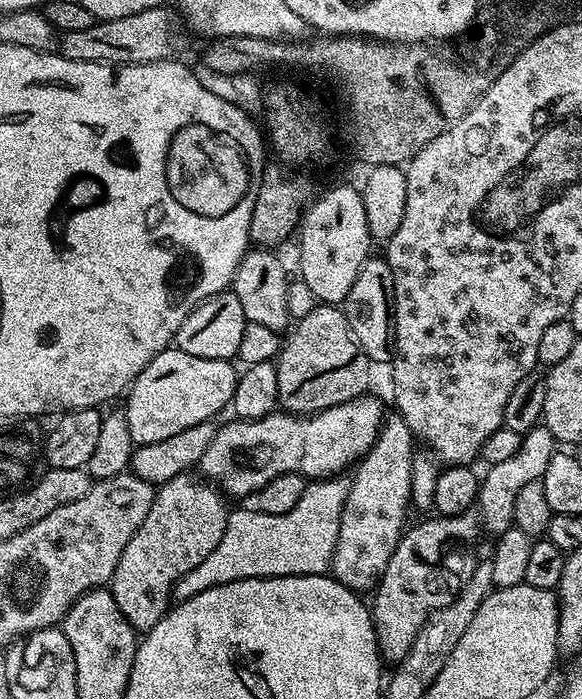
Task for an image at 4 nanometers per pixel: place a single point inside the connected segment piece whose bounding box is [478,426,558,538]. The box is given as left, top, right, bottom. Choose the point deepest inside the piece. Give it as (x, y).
(499, 488)

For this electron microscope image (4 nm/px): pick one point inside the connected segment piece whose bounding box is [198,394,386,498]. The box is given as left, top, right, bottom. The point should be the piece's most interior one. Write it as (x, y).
(245, 454)

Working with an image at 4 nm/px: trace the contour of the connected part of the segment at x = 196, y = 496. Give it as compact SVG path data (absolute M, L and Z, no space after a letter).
M188 474L170 478L170 482L156 488L156 500L150 506L150 514L146 514L134 538L126 542L126 550L122 550L122 558L118 558L118 566L110 581L110 591L114 602L118 604L118 610L137 633L143 634L158 626L160 619L168 612L176 583L182 577L196 571L202 562L209 560L214 546L222 542L222 534L226 530L230 515L230 508L224 505L225 497L211 483L195 484L192 478Z

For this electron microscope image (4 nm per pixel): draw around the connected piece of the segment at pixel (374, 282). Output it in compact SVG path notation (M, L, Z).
M369 258L365 260L358 278L354 278L354 286L350 286L350 294L346 294L342 302L342 307L350 322L350 330L356 336L361 350L376 366L391 365L396 359L395 303L394 274L390 270L387 259Z

